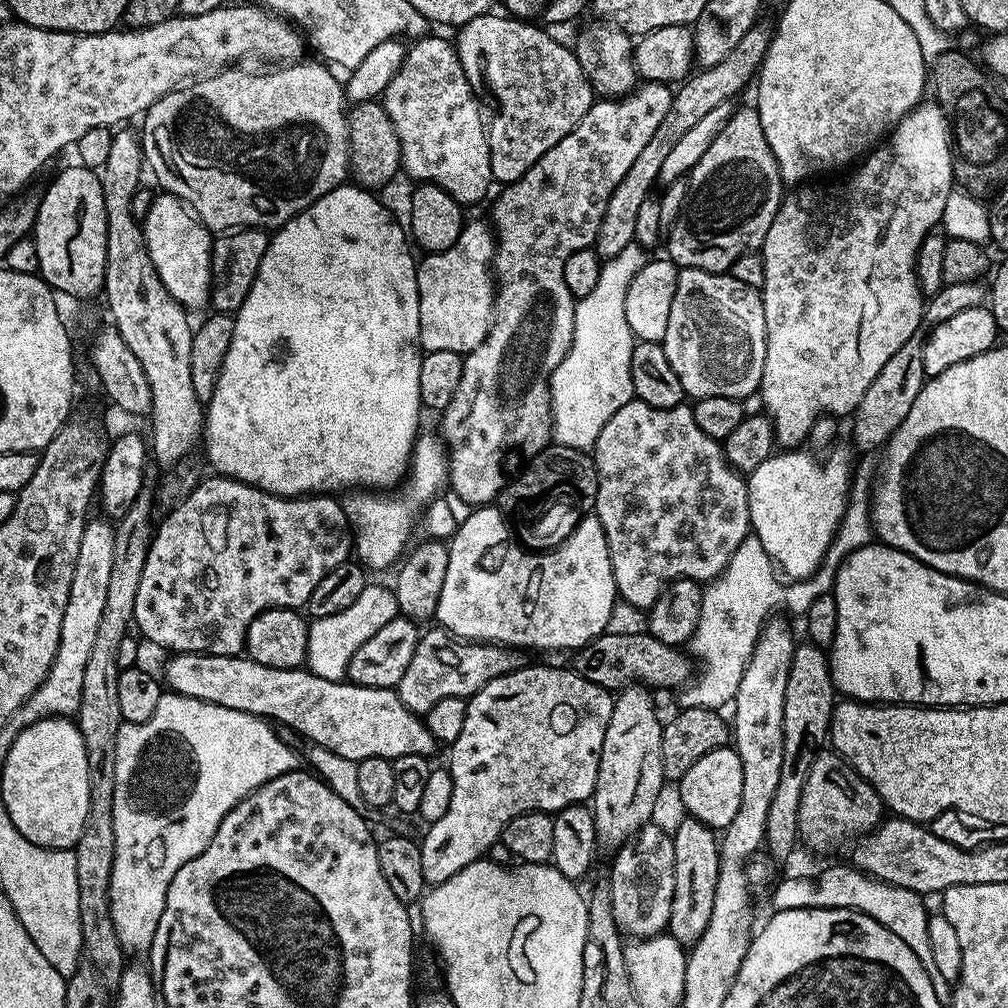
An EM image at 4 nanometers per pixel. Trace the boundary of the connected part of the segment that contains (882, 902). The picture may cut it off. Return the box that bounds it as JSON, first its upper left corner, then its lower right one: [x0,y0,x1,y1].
[771,863,950,1001]

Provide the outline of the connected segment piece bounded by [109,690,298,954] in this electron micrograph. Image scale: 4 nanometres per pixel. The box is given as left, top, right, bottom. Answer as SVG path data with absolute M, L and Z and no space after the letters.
M168 690L160 695L158 707L154 709L154 714L150 714L150 718L146 718L146 722L121 724L118 730L118 746L114 750L114 755L114 860L109 884L110 918L113 919L118 942L121 943L125 953L140 952L140 954L144 954L154 942L154 930L158 930L158 918L162 918L162 910L166 906L166 890L170 890L170 882L174 878L174 874L178 874L178 870L182 866L186 866L186 862L190 862L190 858L198 858L198 854L202 854L202 850L206 850L206 846L210 846L210 838L214 838L222 818L226 818L226 814L230 810L234 810L234 806L238 806L238 802L242 802L242 798L246 798L255 788L261 788L266 782L293 771L297 767L296 755L298 752L297 749L283 744L277 729L263 716L246 714L242 710L230 710L226 706L218 706L205 700L190 698Z

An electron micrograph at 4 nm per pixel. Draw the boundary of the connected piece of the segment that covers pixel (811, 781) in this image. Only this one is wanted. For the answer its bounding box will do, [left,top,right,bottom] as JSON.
[798,750,885,852]

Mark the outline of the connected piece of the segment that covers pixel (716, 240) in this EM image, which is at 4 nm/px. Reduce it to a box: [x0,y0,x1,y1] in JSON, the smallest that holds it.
[667,107,782,273]

